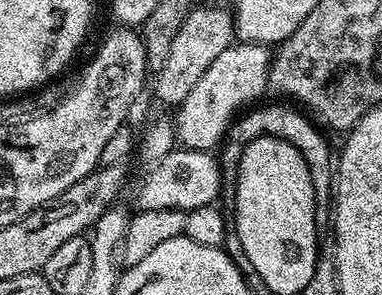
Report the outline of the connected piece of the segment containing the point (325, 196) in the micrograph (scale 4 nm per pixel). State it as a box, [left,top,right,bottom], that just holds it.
[227,104,335,220]

